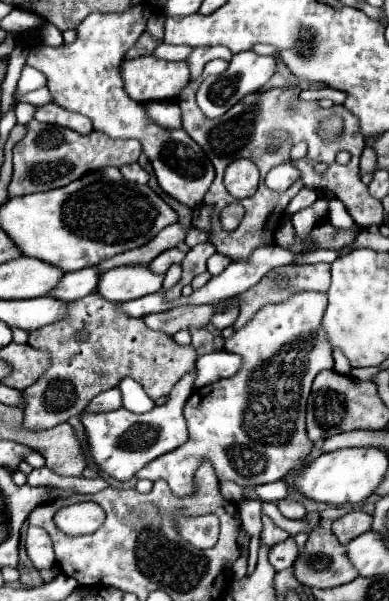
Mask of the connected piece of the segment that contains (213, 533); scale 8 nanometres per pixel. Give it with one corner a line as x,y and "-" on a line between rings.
213,514
197,516
197,518
177,518
177,530
183,540
205,550
213,548
219,538
219,518

